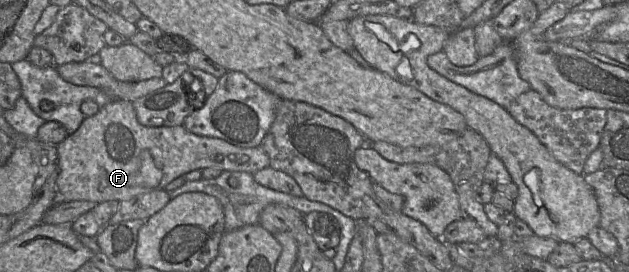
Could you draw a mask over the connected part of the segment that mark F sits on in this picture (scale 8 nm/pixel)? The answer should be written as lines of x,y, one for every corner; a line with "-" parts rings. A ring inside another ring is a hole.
113,99
106,105
99,108
99,111
90,117
85,117
81,126
72,134
69,134
65,140
57,145
58,159
57,167
59,174
57,178
58,187
58,202
70,202
75,200
86,200
95,202
96,204
109,201
117,200
119,202
129,200
137,195
144,194
153,190
165,189
166,185
178,176
184,175
192,170
202,170
204,168
217,168
221,171
244,171
254,175
255,172
269,166
269,157
261,146
253,148
240,148
231,145
225,140
196,135
188,131
183,125
169,126
169,127
148,127
139,123
136,111
131,101
122,99

